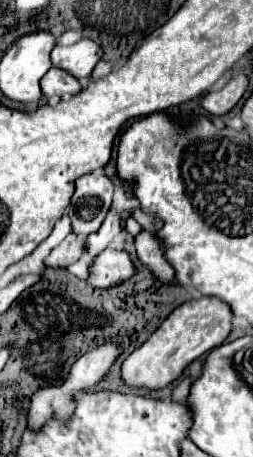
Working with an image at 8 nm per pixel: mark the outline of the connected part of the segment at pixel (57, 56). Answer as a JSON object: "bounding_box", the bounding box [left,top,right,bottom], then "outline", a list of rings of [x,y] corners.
{"bounding_box":[52,40,104,82],"outline":[[[80,40],[72,46],[56,46],[52,50],[52,64],[68,70],[72,76],[76,76],[80,82],[86,82],[94,70],[94,66],[102,60],[104,48],[96,44],[94,40]]]}

